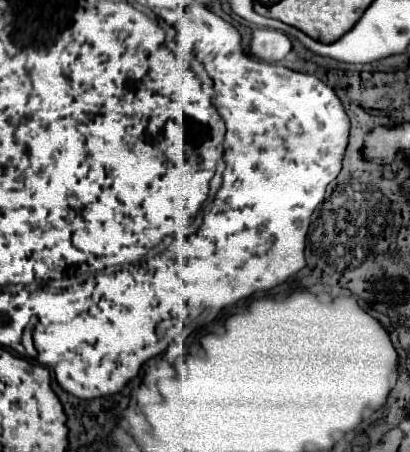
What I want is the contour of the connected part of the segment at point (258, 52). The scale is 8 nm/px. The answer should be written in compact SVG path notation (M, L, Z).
M256 28L252 32L252 44L250 44L252 56L266 62L278 62L284 60L290 52L292 52L292 42L288 40L286 34L264 28Z

